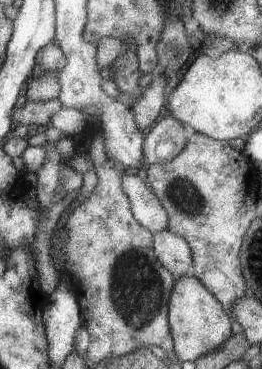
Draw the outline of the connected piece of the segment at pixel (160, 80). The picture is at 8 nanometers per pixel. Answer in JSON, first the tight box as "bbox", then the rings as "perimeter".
{"bbox":[132,74,168,130],"perimeter":[[[153,74],[151,84],[144,89],[143,96],[132,107],[134,121],[140,130],[150,127],[160,117],[162,107],[165,107],[164,104],[167,102],[164,97],[166,85],[168,85],[168,78],[164,74]]]}

